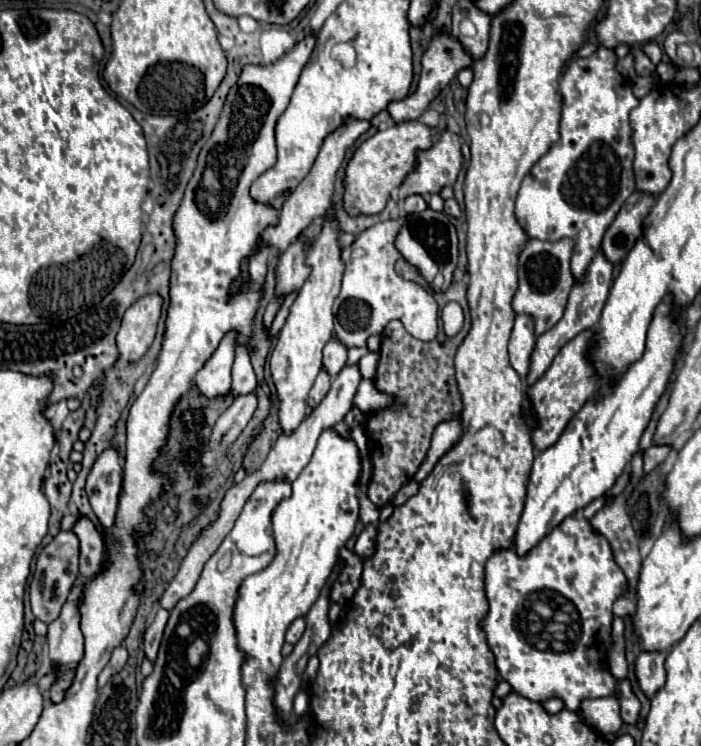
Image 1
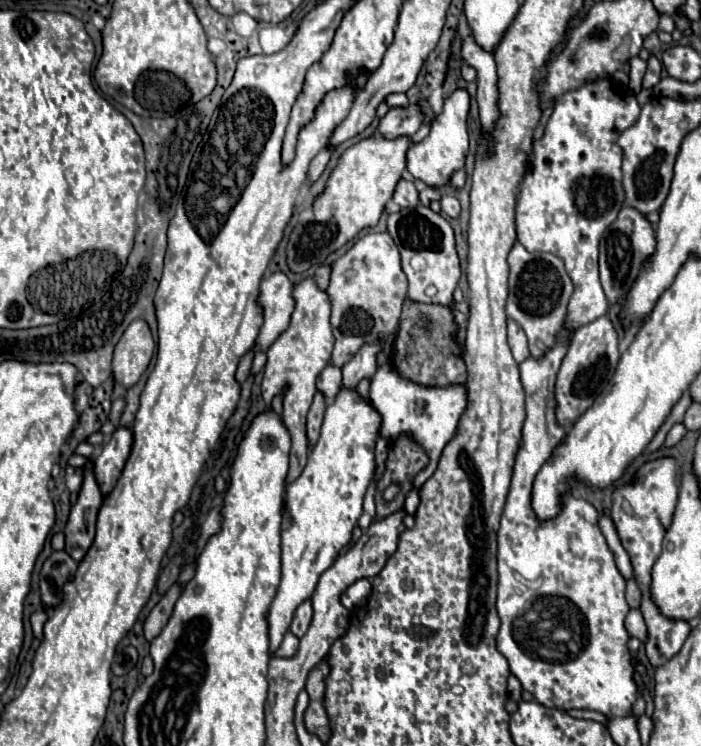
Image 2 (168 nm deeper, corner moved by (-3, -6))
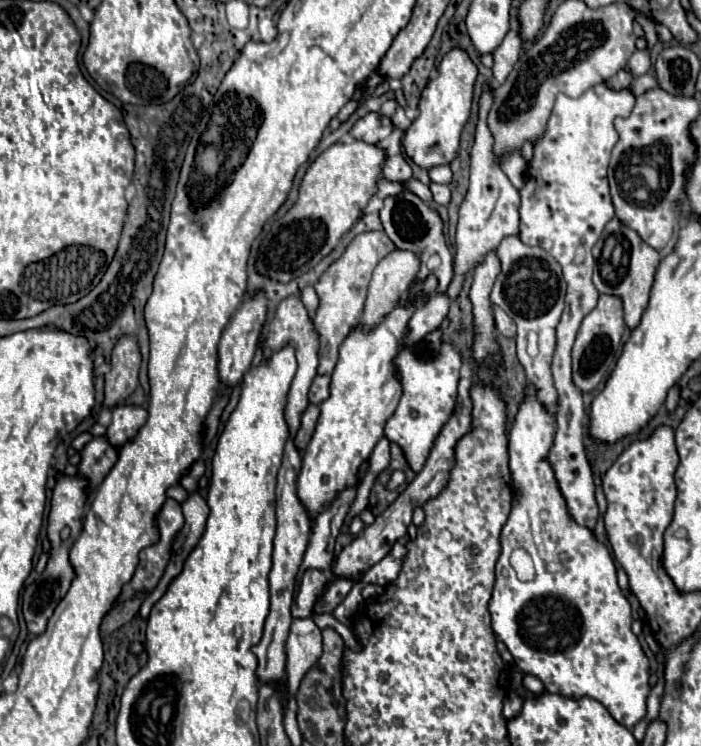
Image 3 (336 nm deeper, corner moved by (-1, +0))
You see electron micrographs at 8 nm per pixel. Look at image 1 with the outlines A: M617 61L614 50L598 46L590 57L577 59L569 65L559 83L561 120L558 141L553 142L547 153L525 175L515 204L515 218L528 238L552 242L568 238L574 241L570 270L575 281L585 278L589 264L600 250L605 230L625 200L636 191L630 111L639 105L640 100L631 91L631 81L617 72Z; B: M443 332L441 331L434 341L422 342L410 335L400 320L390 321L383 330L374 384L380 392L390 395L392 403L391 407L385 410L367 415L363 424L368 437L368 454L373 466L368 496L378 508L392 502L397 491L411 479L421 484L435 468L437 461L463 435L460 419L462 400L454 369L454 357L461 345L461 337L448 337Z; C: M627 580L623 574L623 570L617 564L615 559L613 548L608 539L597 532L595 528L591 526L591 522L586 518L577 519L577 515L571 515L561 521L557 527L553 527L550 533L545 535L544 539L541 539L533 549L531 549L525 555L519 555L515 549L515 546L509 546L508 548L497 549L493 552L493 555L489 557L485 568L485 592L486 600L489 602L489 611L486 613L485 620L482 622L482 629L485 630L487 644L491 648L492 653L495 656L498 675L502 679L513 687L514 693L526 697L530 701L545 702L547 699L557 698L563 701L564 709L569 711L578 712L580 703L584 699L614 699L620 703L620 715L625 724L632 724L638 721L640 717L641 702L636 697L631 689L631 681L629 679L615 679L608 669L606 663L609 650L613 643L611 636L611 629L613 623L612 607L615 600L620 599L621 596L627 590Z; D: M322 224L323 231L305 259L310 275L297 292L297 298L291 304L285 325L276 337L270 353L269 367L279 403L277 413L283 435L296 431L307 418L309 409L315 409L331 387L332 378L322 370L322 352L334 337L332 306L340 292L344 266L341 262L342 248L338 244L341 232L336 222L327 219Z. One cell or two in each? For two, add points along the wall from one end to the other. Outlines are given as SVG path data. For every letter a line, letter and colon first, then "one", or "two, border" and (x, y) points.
A: one
B: two, border (459, 417), (453, 416), (442, 420), (432, 430), (426, 454), (413, 478)
C: one
D: two, border (321, 369), (316, 374), (307, 395), (306, 402), (309, 408)

